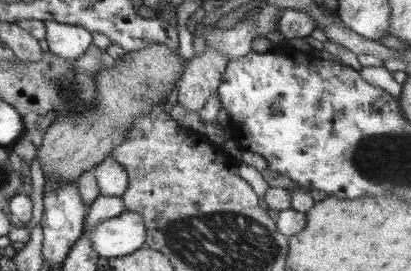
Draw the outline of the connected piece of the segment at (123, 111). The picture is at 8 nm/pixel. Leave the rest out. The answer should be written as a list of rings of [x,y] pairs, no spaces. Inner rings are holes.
[[[152,44],[136,52],[126,52],[121,61],[110,61],[106,68],[98,70],[94,76],[96,83],[96,98],[90,106],[90,110],[70,116],[70,118],[57,117],[54,122],[44,131],[42,145],[38,149],[38,162],[42,166],[45,178],[54,178],[56,184],[64,182],[74,182],[84,174],[86,170],[93,170],[98,164],[102,164],[108,156],[111,156],[114,147],[124,141],[128,135],[128,127],[132,121],[152,109],[152,105],[163,104],[163,97],[172,91],[172,85],[178,84],[183,67],[188,61],[180,59],[177,50],[170,50],[166,44]]]

